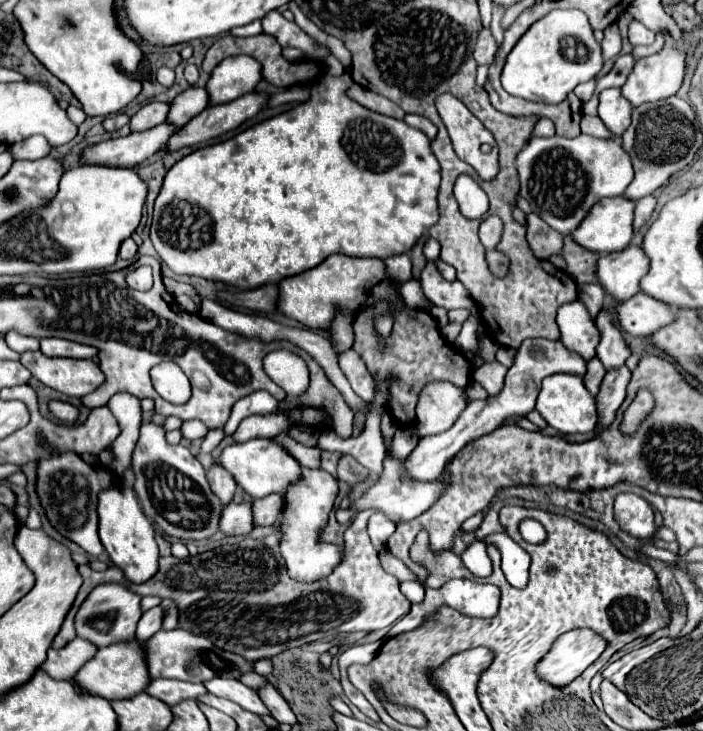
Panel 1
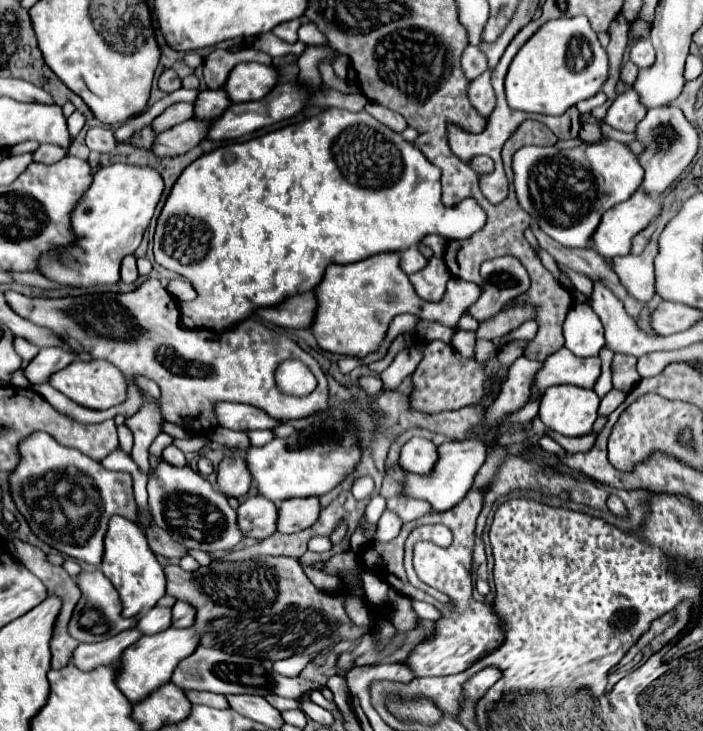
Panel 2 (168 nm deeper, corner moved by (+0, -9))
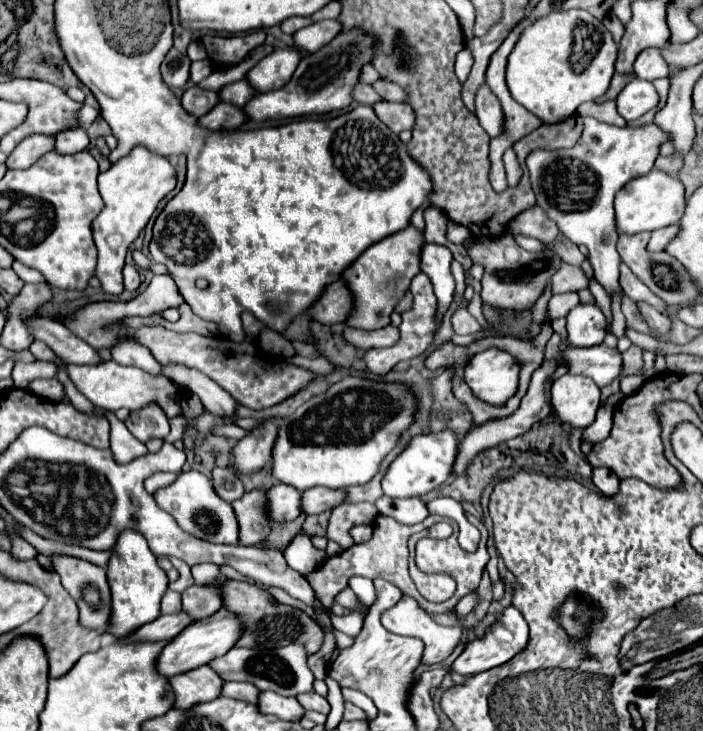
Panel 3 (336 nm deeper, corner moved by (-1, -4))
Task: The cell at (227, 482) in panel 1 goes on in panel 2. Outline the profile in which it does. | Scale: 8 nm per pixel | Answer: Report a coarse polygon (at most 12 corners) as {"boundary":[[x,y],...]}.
{"boundary":[[225,457],[217,483],[227,497],[243,497],[251,487],[245,457]]}

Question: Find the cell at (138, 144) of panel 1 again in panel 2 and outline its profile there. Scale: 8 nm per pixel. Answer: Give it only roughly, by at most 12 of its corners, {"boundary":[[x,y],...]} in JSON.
{"boundary":[[189,119],[157,135],[153,153],[183,155],[199,145],[211,121]]}

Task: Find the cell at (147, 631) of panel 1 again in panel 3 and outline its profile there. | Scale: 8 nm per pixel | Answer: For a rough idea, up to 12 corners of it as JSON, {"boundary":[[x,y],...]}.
{"boundary":[[168,590],[162,598],[162,614],[182,610],[180,594]]}

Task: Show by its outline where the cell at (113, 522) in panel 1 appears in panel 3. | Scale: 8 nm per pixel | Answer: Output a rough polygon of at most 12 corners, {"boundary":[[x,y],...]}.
{"boundary":[[122,530],[108,562],[112,636],[160,616],[168,576]]}

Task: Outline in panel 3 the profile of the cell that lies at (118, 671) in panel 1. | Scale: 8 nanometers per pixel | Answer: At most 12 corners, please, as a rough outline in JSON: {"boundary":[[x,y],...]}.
{"boundary":[[228,610],[184,628],[156,658],[170,676],[204,666],[234,646]]}

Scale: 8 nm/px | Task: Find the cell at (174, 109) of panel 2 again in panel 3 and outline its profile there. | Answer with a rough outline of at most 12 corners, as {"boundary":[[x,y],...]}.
{"boundary":[[198,86],[184,90],[180,104],[192,116],[204,116],[218,94]]}

